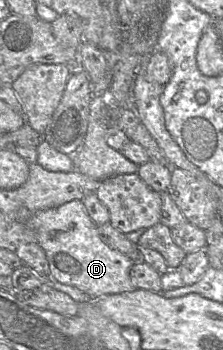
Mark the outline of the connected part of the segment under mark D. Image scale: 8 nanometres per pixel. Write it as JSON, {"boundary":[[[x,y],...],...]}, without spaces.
{"boundary":[[[81,200],[39,211],[32,218],[32,230],[46,254],[50,276],[54,280],[74,286],[92,299],[133,291],[136,287],[130,269],[134,261],[105,244],[97,228]]]}

